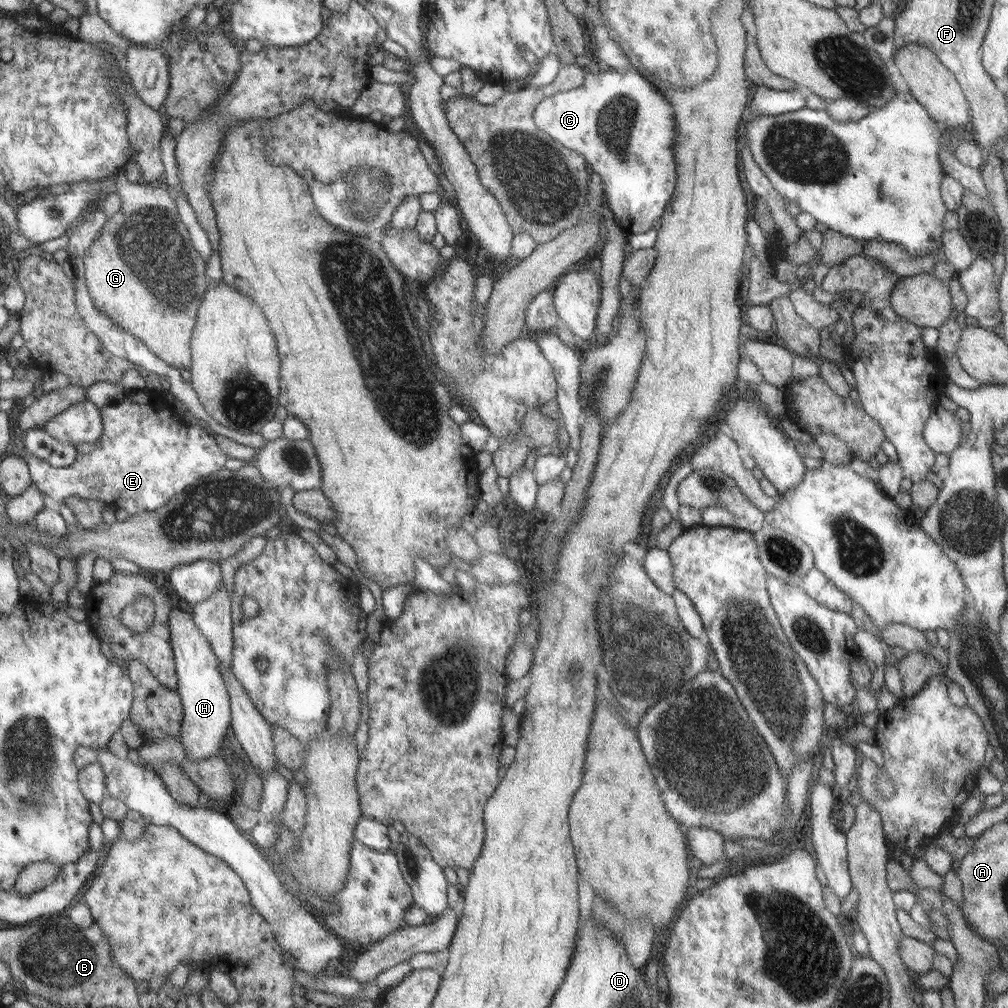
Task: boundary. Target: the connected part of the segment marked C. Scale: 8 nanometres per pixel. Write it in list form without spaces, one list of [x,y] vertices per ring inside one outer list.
[[[604,67],[585,73],[585,82],[573,90],[554,94],[542,101],[533,114],[537,126],[565,148],[580,154],[594,167],[604,183],[604,194],[612,209],[616,224],[626,234],[644,234],[656,228],[666,205],[675,191],[677,172],[674,162],[674,138],[676,124],[672,118],[674,110],[670,101],[642,73],[634,68],[624,72]]]

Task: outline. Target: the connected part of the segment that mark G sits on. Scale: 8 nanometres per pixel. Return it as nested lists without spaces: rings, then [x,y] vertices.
[[[126,173],[116,174],[114,192],[121,198],[120,210],[108,219],[94,244],[84,257],[85,281],[95,307],[113,322],[123,326],[132,336],[143,342],[166,365],[182,371],[190,370],[192,338],[201,303],[211,284],[206,272],[210,258],[198,250],[186,218],[182,218],[182,202],[171,188],[159,184],[131,183]]]

